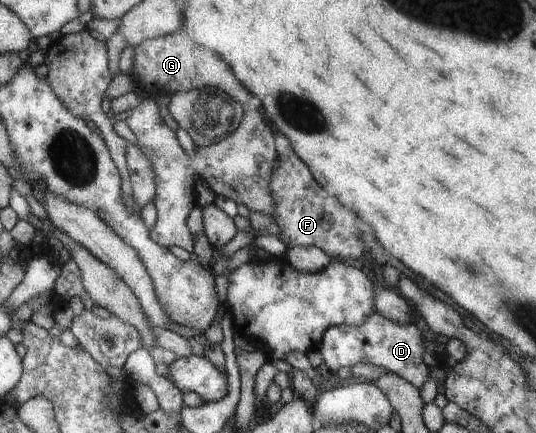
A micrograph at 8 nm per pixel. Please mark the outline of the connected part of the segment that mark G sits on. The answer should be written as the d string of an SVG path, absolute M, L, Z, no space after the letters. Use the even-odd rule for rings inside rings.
M183 29L143 40L134 50L135 60L131 75L135 77L135 87L143 89L149 95L148 98L156 99L156 96L163 94L172 96L211 86L229 93L239 104L247 103L251 99L251 93L235 79L229 65L217 53L203 49L203 45L190 38Z

